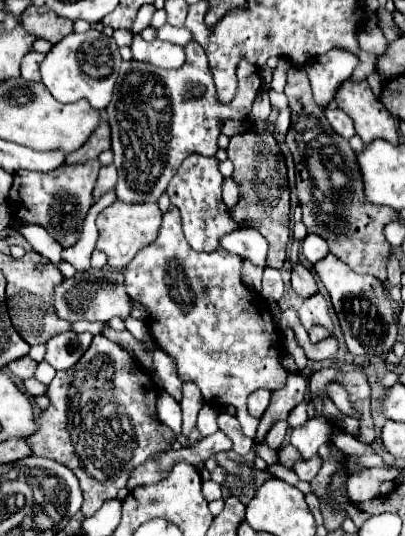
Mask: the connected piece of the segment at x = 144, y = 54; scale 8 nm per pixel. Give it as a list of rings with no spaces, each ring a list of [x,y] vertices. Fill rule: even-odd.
[[[135,35],[131,51],[133,51],[135,61],[145,61],[163,69],[179,69],[185,63],[183,47],[173,45],[173,43],[163,43],[163,41],[147,43],[139,35]]]

